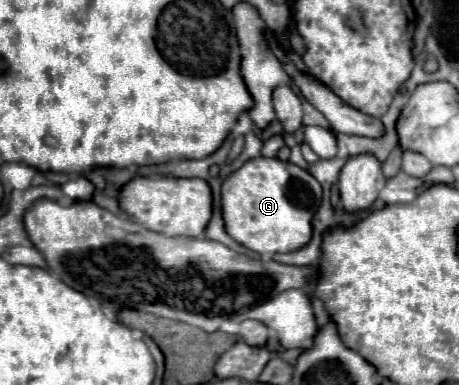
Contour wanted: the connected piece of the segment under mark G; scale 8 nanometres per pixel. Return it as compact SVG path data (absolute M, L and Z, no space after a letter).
M252 158L232 172L220 190L226 232L242 246L258 254L294 252L312 236L310 220L320 206L322 186L308 172L278 158Z

